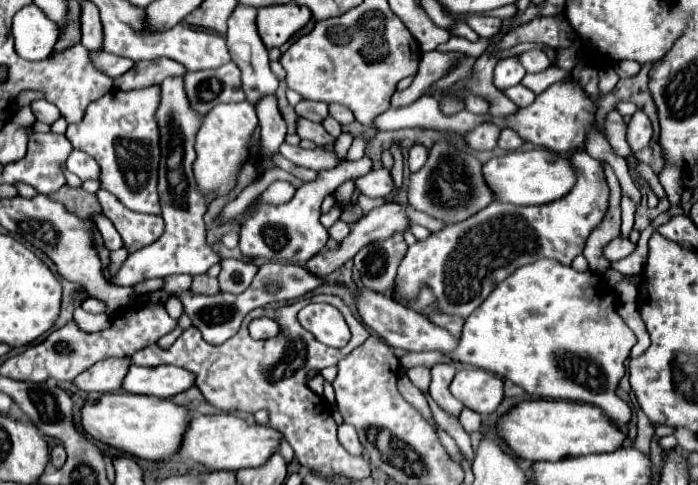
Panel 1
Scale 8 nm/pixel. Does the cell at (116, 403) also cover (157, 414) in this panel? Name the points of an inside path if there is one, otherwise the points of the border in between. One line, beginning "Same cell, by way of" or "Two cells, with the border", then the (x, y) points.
Same cell, by way of (117, 402)

